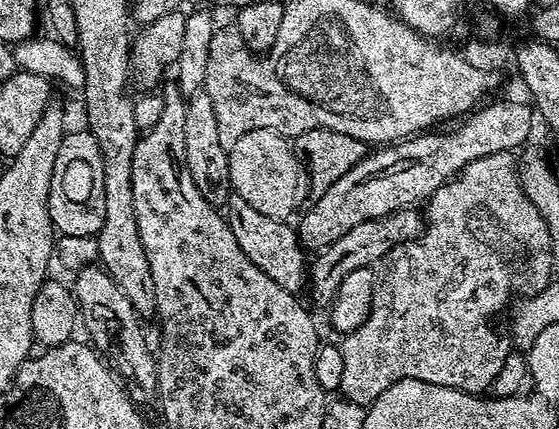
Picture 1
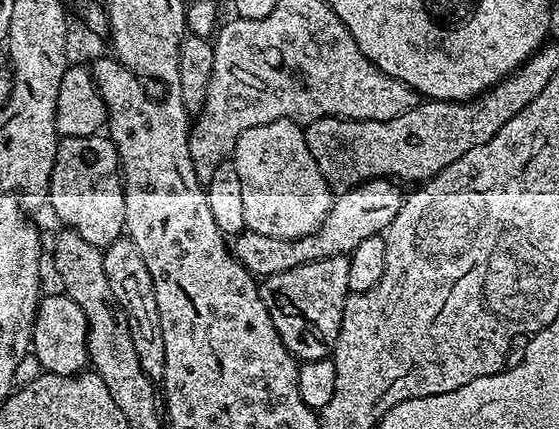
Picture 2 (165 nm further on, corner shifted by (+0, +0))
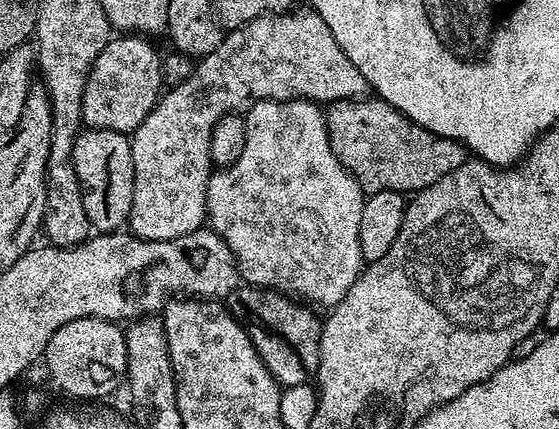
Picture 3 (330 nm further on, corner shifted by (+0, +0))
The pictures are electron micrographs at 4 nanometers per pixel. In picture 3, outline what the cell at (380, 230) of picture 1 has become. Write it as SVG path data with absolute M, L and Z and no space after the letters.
M237 286L228 295L226 307L228 313L246 330L266 370L270 370L281 389L307 384L315 377L320 361L322 327L321 317L312 313L315 311L293 302L279 292L251 286Z

